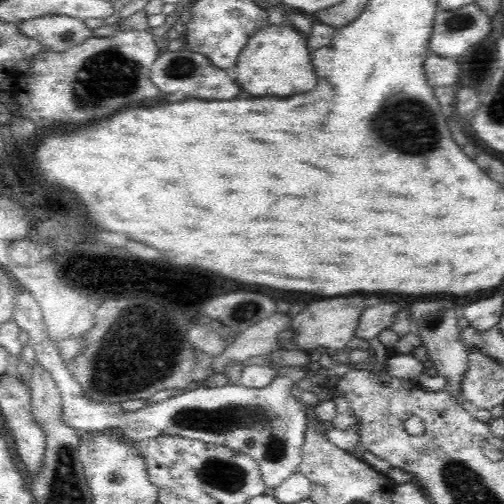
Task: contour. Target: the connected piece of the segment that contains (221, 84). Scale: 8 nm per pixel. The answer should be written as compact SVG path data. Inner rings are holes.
M188 48L178 52L168 50L160 52L159 57L152 63L150 78L162 94L184 92L190 98L204 96L202 100L232 100L240 92L236 80L230 78L226 70L216 68L207 55L192 52ZM218 94L222 94L222 96L218 96Z

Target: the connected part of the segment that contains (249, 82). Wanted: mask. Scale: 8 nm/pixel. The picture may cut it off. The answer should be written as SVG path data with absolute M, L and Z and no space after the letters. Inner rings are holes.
M291 24L266 25L254 36L237 56L236 80L250 96L292 96L312 90L316 84L313 57L302 38Z

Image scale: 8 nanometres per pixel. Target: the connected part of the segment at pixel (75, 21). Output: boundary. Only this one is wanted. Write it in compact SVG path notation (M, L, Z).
M46 14L19 24L24 36L43 44L45 50L65 51L92 37L83 20L66 14Z

